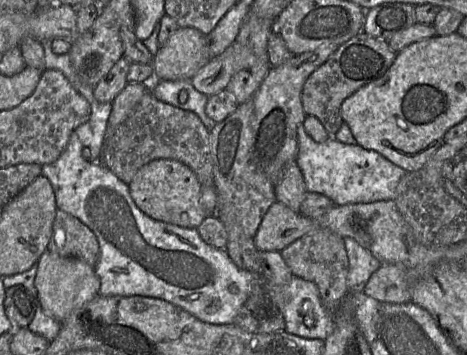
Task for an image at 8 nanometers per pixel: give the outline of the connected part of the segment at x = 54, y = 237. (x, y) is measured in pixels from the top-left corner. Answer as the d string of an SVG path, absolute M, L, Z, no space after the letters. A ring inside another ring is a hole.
M60 209L56 211L47 251L78 258L92 267L99 259L99 245L94 233L78 218Z

